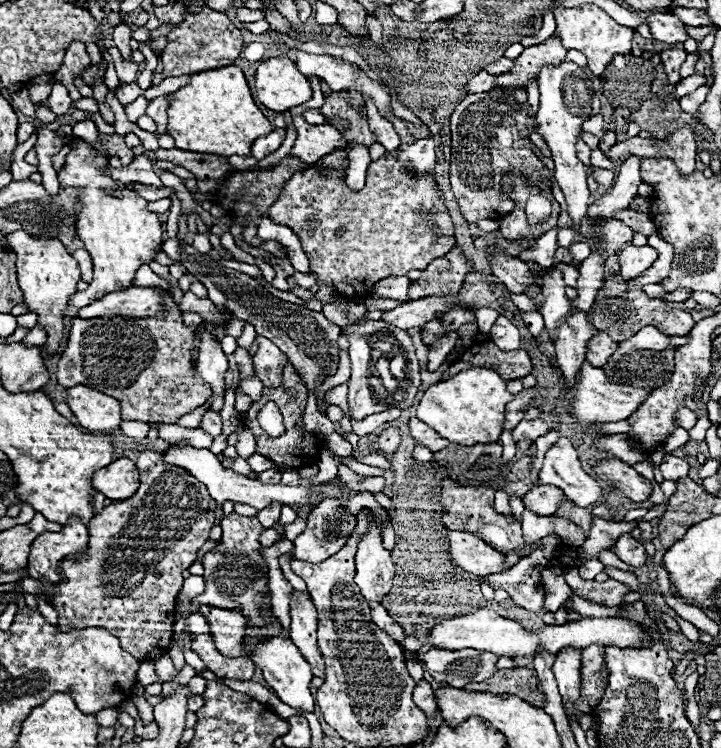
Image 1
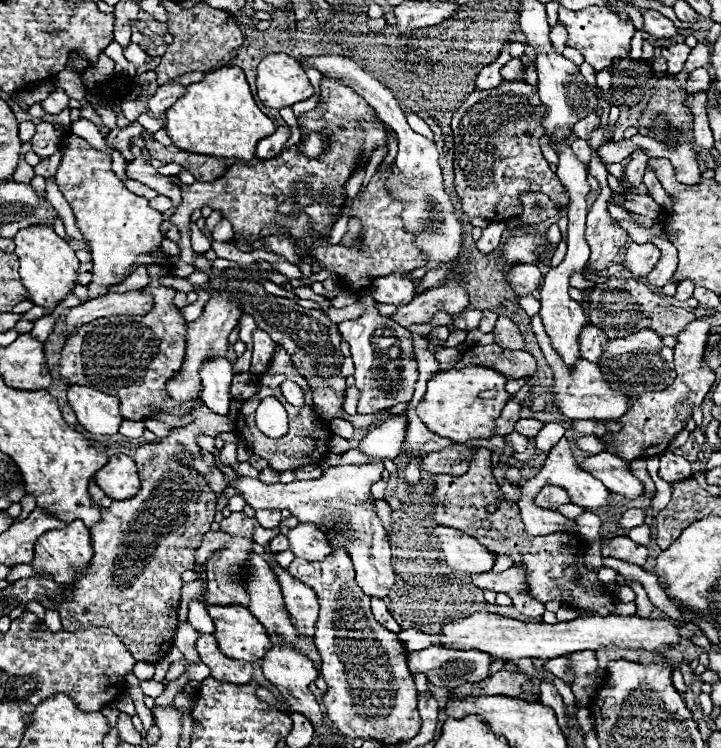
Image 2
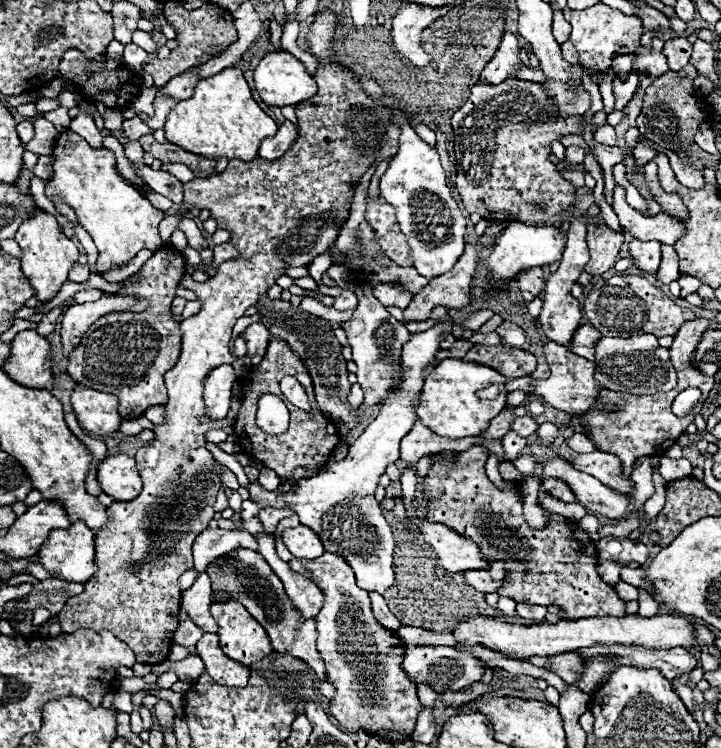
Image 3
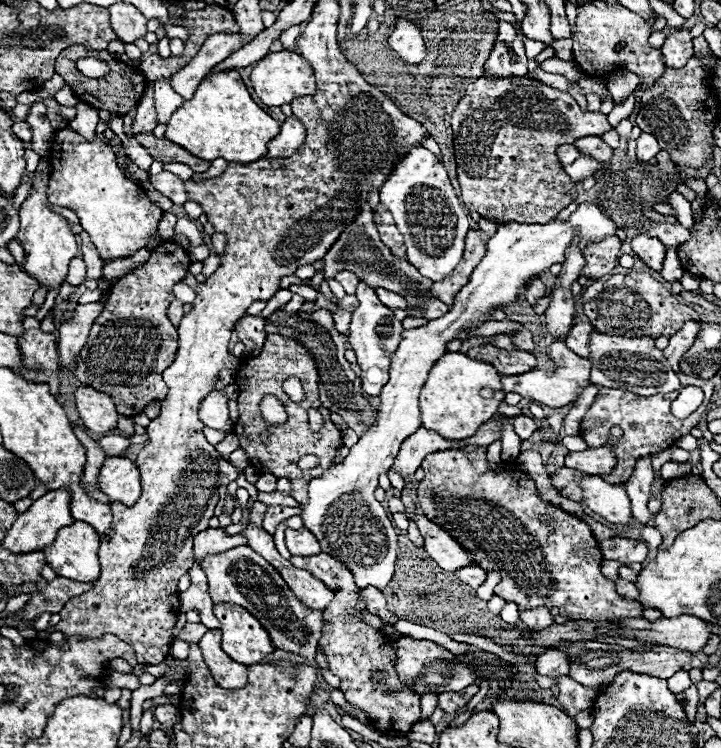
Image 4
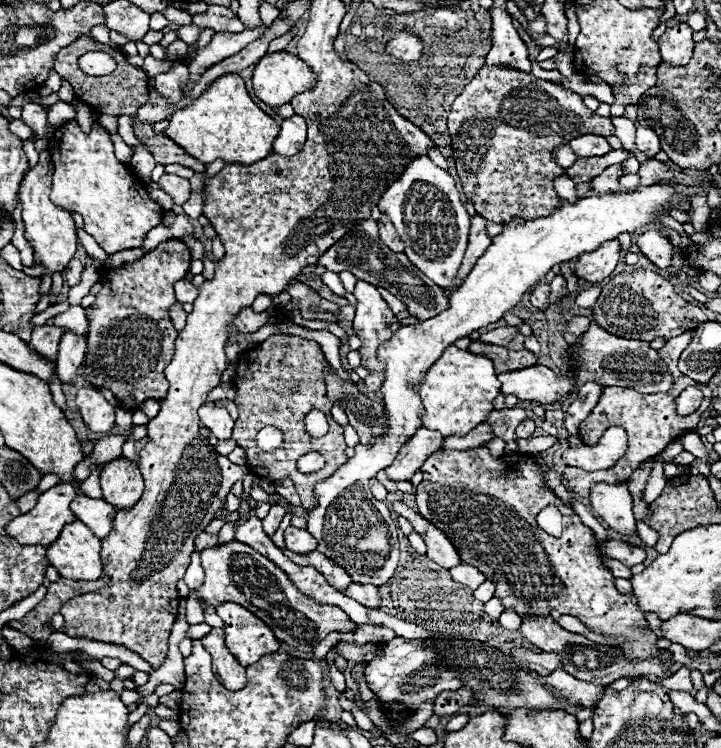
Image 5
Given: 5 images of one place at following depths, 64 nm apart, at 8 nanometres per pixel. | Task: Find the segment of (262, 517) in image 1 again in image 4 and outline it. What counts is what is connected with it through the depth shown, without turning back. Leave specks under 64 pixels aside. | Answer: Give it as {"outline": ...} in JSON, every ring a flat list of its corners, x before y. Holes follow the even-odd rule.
{"outline":[[268,506,266,510,266,516,264,516,264,522,262,522,262,528,268,532,268,534,274,534,276,526,290,518,290,516,298,516,300,514,300,508,288,508,288,506]]}

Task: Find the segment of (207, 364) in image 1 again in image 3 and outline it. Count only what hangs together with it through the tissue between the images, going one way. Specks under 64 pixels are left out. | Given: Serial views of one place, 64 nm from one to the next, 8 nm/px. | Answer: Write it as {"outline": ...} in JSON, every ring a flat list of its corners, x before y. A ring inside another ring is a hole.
{"outline":[[222,364,210,372,206,378,204,388,204,404,206,404,206,416,210,420,222,420,228,414,230,406,230,390,236,380,236,372,230,364]]}

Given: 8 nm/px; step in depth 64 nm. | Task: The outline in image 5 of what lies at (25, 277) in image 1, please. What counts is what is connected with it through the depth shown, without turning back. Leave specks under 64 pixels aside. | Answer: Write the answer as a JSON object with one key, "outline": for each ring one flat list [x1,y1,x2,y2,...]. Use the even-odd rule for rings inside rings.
{"outline":[[44,150,44,152,40,152,40,162,24,174,24,180,22,180,20,190,18,190,18,198,22,204,24,236,26,236,28,244,34,248,34,256,44,262,46,274,64,272,68,262,72,260,72,256,76,252,76,244,78,244,72,214,64,208,58,208,50,200,52,174,54,174,54,170,52,170,52,162,50,162,50,152]]}

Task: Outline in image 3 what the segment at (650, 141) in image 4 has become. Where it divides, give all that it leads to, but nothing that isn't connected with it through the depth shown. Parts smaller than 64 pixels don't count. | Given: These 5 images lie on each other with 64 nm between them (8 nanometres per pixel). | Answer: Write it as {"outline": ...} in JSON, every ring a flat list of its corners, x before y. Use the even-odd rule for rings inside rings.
{"outline":[[642,138,642,140,636,144,636,148,632,150,632,154,634,154,634,160,636,160,636,172,640,172,640,168,656,156,656,150,648,144,646,138]]}

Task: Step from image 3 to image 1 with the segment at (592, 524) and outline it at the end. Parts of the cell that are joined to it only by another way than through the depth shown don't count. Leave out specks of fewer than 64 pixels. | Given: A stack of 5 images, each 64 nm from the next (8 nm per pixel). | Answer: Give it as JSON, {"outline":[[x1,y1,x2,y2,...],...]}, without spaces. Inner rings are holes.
{"outline":[[564,500,564,504,556,510,556,516,573,521,580,526,585,535,588,536,593,517,590,513,586,512,584,508,578,508,578,506,574,506,570,500]]}

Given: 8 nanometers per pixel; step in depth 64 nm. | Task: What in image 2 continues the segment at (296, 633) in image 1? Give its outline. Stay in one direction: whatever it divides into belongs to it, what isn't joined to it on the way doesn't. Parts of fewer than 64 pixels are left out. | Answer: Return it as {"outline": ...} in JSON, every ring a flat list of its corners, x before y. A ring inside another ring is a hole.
{"outline":[[272,560,272,570,278,576,288,612,294,620,294,626,298,628,298,634,314,636,314,626,318,618,318,596,310,586,288,574,288,570,284,570,276,560]]}

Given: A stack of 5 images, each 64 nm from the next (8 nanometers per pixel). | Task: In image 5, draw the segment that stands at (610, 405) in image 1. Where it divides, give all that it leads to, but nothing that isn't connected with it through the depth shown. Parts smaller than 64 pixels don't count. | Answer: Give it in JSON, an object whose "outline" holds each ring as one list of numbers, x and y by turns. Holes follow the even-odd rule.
{"outline":[[536,364,514,372,498,374,502,382,500,392,504,396,512,394,524,402,538,402,538,404,556,404,562,402,570,392,576,380,570,372,564,376,556,376,550,368]]}

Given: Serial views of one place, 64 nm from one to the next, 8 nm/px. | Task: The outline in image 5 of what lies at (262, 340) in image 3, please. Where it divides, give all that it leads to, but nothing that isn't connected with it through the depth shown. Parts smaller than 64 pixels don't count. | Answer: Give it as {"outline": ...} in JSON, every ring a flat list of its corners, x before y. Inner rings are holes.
{"outline":[[252,306,242,308,238,312,238,316,234,316,234,326,240,332,256,332,258,328,262,328,268,322,268,314,266,312,254,312]]}

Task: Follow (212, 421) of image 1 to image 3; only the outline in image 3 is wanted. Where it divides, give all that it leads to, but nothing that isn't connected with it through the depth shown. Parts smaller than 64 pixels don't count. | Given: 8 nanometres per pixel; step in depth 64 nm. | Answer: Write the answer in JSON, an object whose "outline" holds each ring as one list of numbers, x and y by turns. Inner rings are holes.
{"outline":[[322,8,318,14,316,14,316,20,314,24,308,28,308,34,306,34,306,44,308,44,308,54,312,54,316,60,318,60,318,70,316,70,316,82,318,82,318,92,316,96,308,98,308,100,302,100,298,102,294,108,296,108,296,116,298,116,298,124,300,124,300,130,302,130,302,136,298,138,298,142,294,144,294,148,290,148,282,158,278,160,264,160,264,158,256,158,254,162,238,162,238,160,230,160,228,162,228,168,222,172,222,174,214,174,210,178,194,178,190,182,184,184,184,202,182,202,182,208,184,210,191,210,193,208,198,208,200,210,206,209,210,210,210,216,218,222,218,228,226,228,230,230,230,244,234,244,234,248,238,250,238,258,230,258,226,262,220,264,216,276,212,276,208,282,196,282,192,280,192,276,184,276,180,286,182,288,188,288,196,292,198,300,202,302,202,308,198,314,190,316,190,318,184,318,180,322,180,330,182,330,182,352,180,352,180,358,176,362,174,368,170,368,164,376,164,382,166,382,166,388,168,388,168,404,164,406,166,408,166,422,164,424,154,424,154,440,150,444,144,444,138,452,136,452,136,464,138,464,138,472,140,472,140,478,142,478,142,492,138,498,134,498,132,502,114,502,108,506,108,524,96,532,96,564,98,564,98,572,94,578,90,578,90,582,84,584,84,592,80,596,74,596,66,602,66,606,62,608,62,612,58,614,58,620,60,620,60,626,64,632,76,632,76,630,94,630,94,632,100,632,100,630,110,630,114,636,118,636,122,642,126,642,140,664,160,664,166,660,168,652,170,652,170,644,172,644,172,636,178,628,178,612,180,612,180,588,178,588,178,578,192,568,192,544,196,540,196,536,200,532,204,532,208,528,208,522,212,520,214,516,214,502,216,502,216,494,218,490,222,488,222,466,214,460,212,452,206,448,206,442,204,442,204,434,206,430,212,430,212,428,232,428,230,426,230,420,224,418,222,422,210,422,204,414,204,402,202,402,202,390,204,390,204,382,206,382,206,376,210,374,210,370,214,370,214,366,220,366,220,364,232,364,236,358,232,356,228,344,230,344,230,336,232,336,232,326,236,324,236,320,240,316,244,316,246,308,256,304,262,296,266,296,268,288,276,284,276,280,286,274,286,270,290,266,306,266,310,264,316,256,324,254,336,240,338,236,338,230,344,226,346,218,350,216,350,204,352,204,352,198,354,198,354,192,356,192,356,186,360,184,360,178,364,176,366,168,370,164,380,164,382,160,392,160,394,154,398,154,398,142,400,142,400,130,398,126,392,122,392,118,396,118,398,112,394,112,392,108,388,106,378,106,376,100,370,100,370,96,362,90,360,82,352,76,352,72,344,66,338,64,336,60,336,54,334,54,334,48,332,48,332,40,334,40,334,28,336,28,336,12,330,10,330,8],[170,215,164,217,164,219,160,222,158,229,161,239,164,243,169,242,173,231,177,229,178,224,182,218,183,217,178,215]]}

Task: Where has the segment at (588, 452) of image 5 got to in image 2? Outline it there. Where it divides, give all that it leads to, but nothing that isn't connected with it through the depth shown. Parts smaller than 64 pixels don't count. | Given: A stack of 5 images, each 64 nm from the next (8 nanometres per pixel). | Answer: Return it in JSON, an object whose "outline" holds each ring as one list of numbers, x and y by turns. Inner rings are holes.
{"outline":[[610,452,586,456,580,462,580,468,590,472,594,478,598,478,610,492,616,492,624,498,638,498,644,492,642,482,634,478,628,464]]}

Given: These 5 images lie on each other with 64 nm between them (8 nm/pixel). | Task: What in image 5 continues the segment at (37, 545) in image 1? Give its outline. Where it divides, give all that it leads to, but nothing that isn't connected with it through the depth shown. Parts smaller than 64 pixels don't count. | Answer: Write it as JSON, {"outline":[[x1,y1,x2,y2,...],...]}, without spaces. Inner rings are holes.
{"outline":[[72,522,62,530,58,540,48,546,50,564,70,580,102,578,100,540,82,522]]}

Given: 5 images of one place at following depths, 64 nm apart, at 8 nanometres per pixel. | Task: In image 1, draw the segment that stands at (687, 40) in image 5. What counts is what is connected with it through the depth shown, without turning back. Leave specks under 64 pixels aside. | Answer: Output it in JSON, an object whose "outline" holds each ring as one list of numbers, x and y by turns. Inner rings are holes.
{"outline":[[670,48,670,50,664,50,660,56,662,56,662,66,668,74,668,80,672,84,680,82,680,66,686,60,688,52,684,48]]}

